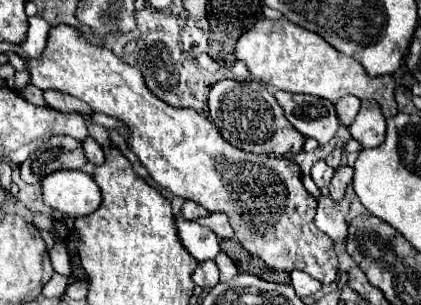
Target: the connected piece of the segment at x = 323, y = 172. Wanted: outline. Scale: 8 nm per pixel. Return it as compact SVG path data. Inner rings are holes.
M316 161L312 167L312 179L320 189L326 189L330 185L330 179L334 175L334 169L326 165L326 161Z

